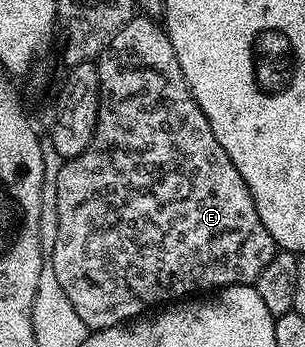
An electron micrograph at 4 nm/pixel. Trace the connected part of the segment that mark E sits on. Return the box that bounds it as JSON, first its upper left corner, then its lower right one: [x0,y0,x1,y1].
[54,16,278,331]

